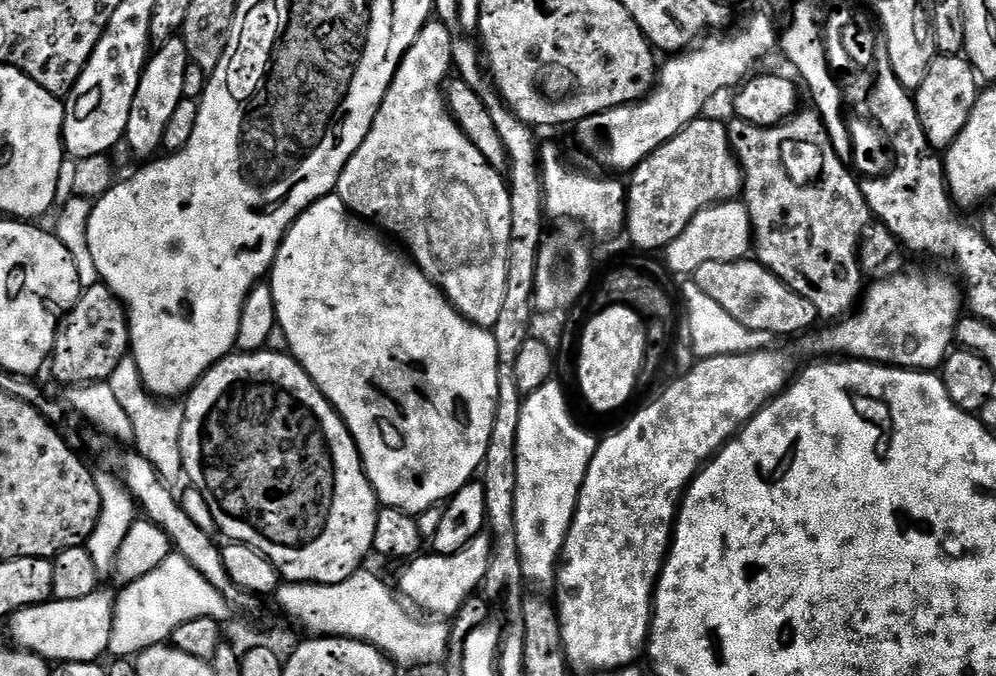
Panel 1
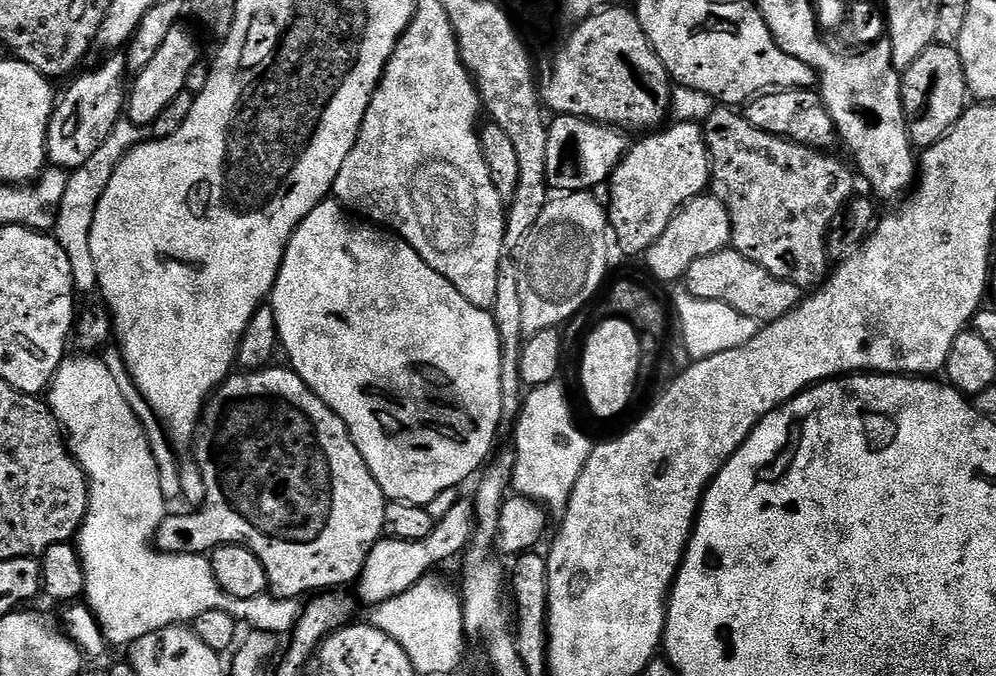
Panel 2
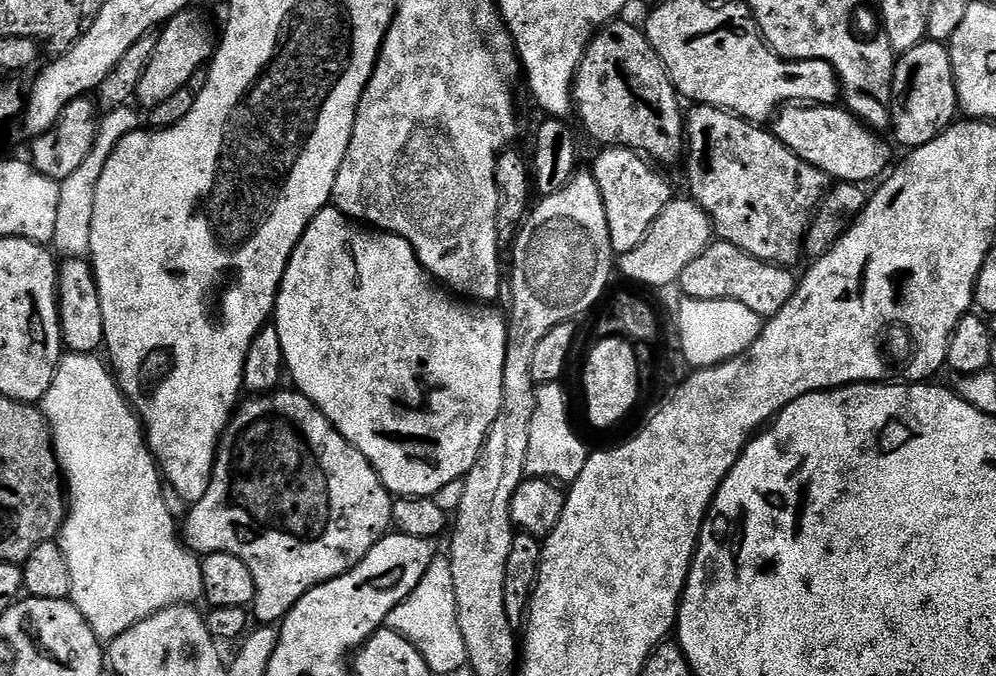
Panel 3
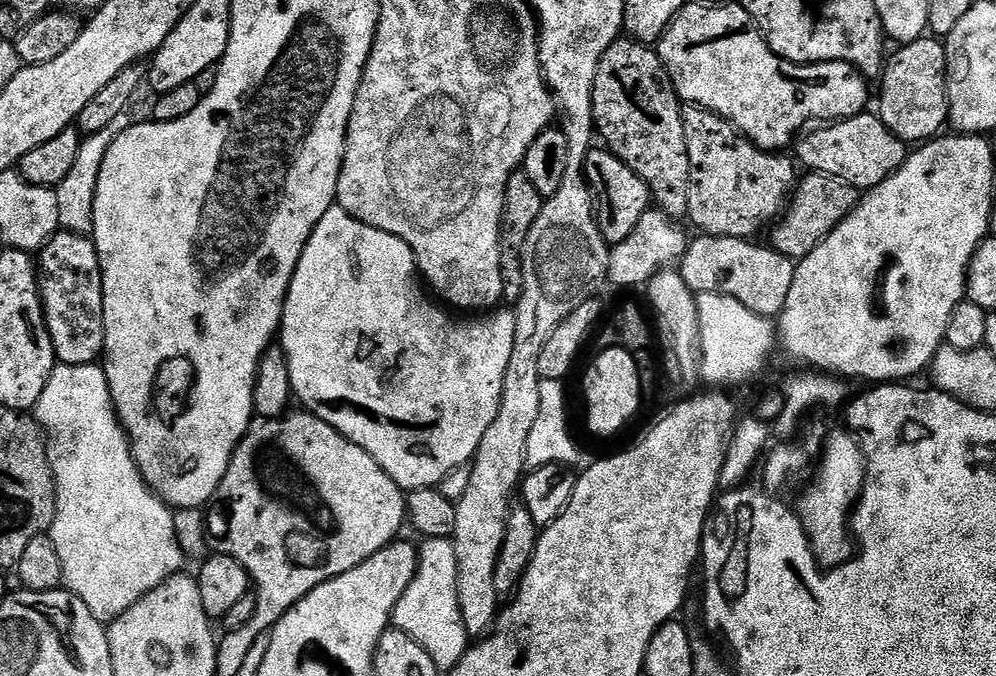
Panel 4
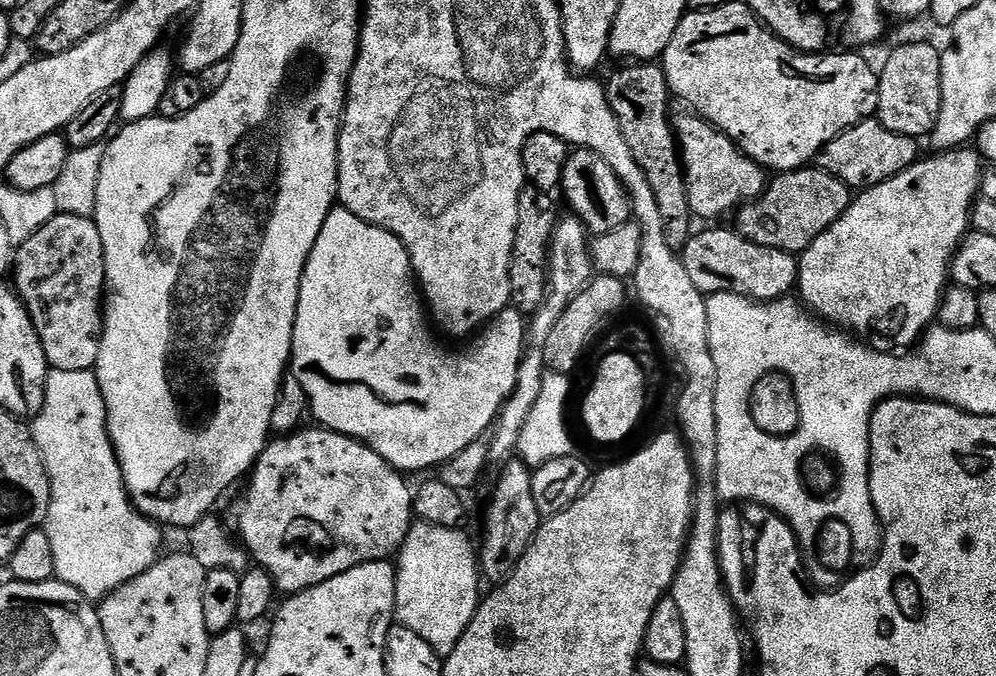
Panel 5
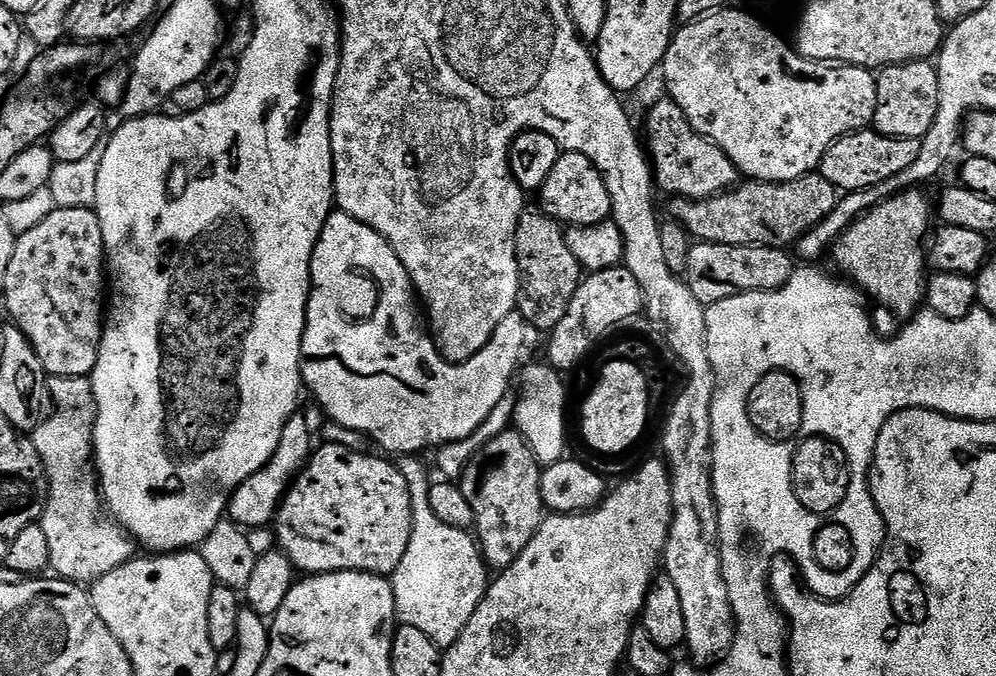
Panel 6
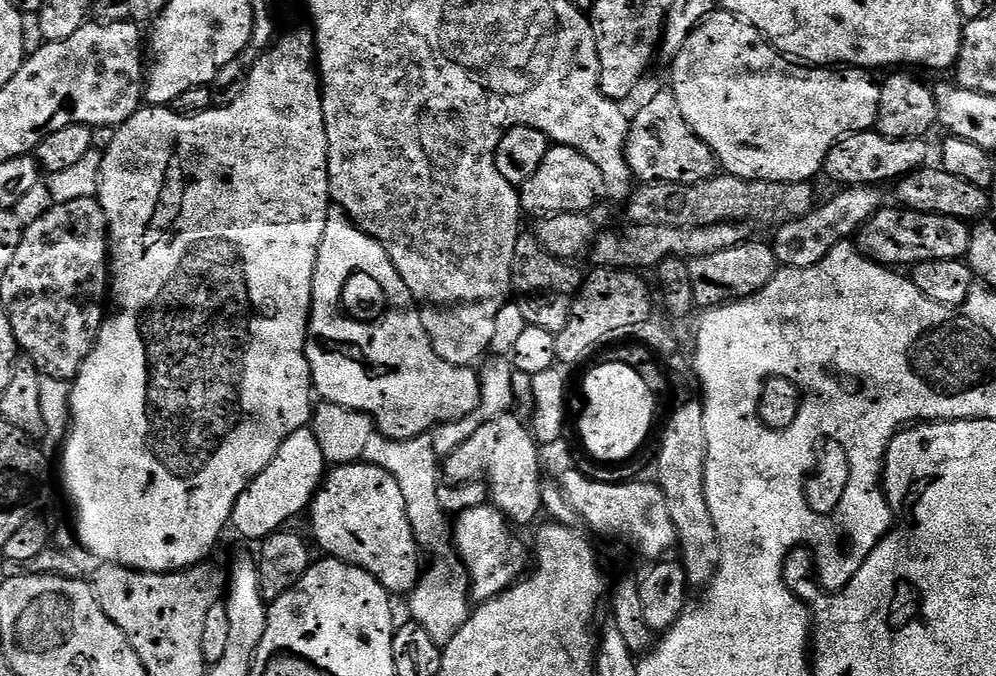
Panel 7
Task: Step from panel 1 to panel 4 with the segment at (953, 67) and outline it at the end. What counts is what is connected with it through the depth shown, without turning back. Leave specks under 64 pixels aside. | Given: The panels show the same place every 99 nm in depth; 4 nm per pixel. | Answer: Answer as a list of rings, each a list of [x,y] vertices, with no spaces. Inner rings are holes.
[[[921,38],[887,57],[880,84],[880,120],[899,140],[916,146],[943,133],[948,124],[948,67],[943,43]]]

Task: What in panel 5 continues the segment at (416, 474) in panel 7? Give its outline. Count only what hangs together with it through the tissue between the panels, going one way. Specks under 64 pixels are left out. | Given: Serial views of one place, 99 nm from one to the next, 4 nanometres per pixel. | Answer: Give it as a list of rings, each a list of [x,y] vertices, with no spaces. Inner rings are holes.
[[[413,523],[398,553],[396,565],[395,623],[414,630],[436,653],[447,658],[466,634],[480,607],[482,573],[478,548],[464,530]]]

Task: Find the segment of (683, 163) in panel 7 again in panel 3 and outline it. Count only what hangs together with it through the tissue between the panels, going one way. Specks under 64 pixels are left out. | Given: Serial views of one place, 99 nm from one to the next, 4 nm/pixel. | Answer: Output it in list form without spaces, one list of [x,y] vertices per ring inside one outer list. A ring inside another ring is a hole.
[[[698,104],[689,109],[686,112],[687,195],[712,219],[713,233],[723,243],[738,246],[738,250],[767,264],[795,269],[795,264],[802,260],[804,235],[812,225],[816,209],[828,194],[830,178],[782,146],[782,142],[767,127],[757,126],[751,120],[727,112],[725,108],[709,104]]]

